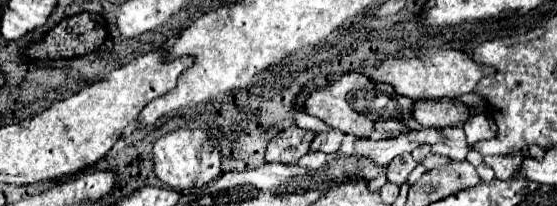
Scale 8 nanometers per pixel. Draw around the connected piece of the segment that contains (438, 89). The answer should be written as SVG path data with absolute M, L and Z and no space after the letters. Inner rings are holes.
M449 49L449 51L425 53L425 55L419 55L413 59L399 59L399 57L383 59L377 65L375 73L371 75L371 81L387 83L395 89L395 93L411 97L413 101L417 101L417 99L441 99L441 97L455 99L463 93L471 93L475 89L475 85L487 75L495 75L495 69L475 63L463 51Z

